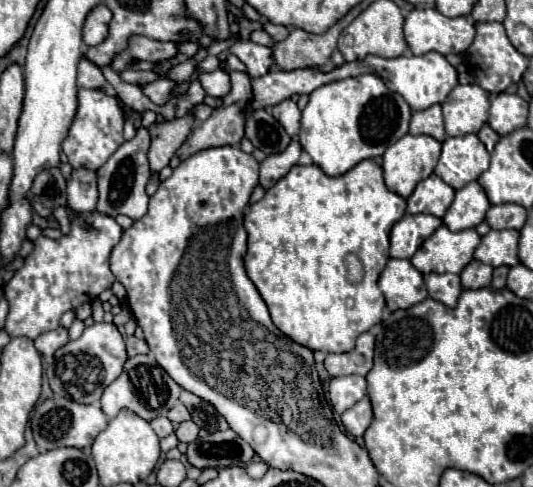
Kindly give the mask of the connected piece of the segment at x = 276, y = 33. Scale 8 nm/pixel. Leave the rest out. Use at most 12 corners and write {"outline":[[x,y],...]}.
{"outline":[[266,22],[262,26],[276,42],[290,32],[284,26]]}

